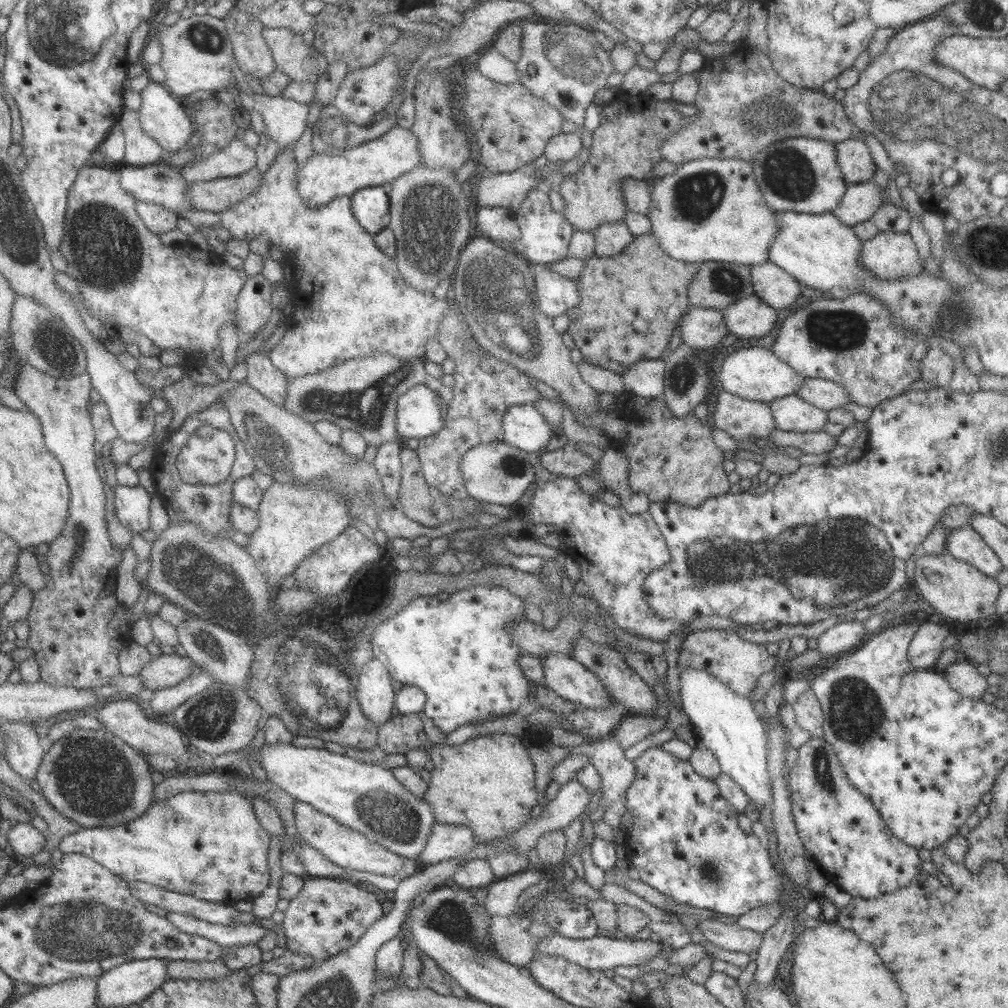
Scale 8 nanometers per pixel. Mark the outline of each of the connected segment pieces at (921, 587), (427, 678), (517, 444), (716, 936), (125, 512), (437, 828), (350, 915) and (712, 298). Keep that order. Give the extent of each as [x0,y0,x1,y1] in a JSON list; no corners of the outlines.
[[911,549,1000,628],[368,585,533,734],[502,403,553,453],[696,919,761,954],[113,485,151,534],[415,822,476,867],[280,877,383,960],[687,261,754,310]]

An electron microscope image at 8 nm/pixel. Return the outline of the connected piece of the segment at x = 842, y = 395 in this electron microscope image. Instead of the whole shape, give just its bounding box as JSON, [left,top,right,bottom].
[795,378,850,411]

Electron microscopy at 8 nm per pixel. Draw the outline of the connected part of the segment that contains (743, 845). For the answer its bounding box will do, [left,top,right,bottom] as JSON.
[624,746,782,917]

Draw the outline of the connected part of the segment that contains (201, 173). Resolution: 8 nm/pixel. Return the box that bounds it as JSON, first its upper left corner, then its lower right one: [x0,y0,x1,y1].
[178,139,256,184]

